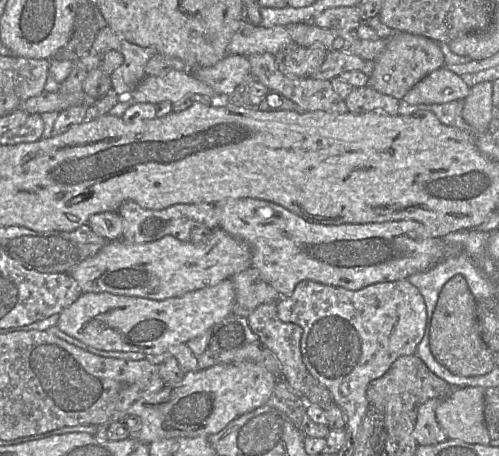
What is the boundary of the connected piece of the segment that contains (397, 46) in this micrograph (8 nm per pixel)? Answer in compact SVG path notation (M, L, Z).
M398 32L387 37L384 50L373 60L374 69L367 86L402 100L404 95L420 80L436 69L445 66L445 58L439 43L422 35Z

